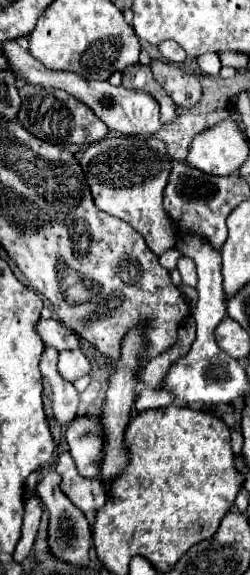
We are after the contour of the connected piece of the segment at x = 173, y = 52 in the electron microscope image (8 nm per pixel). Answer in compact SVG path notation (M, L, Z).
M172 40L160 42L160 44L158 44L158 50L160 50L160 54L162 54L168 62L172 62L172 64L182 64L184 58L186 58L186 52L184 52L176 42L172 42Z

